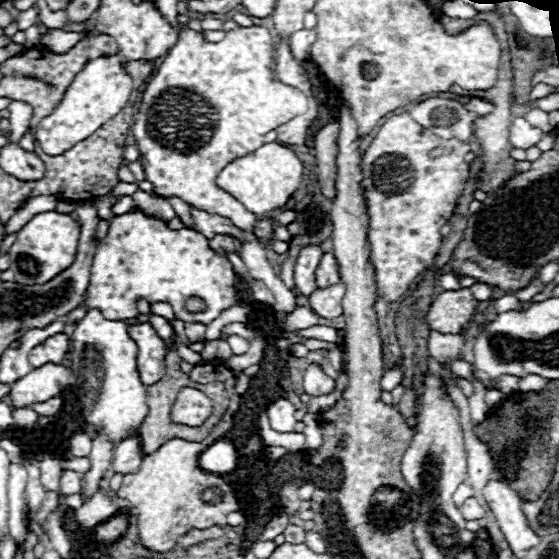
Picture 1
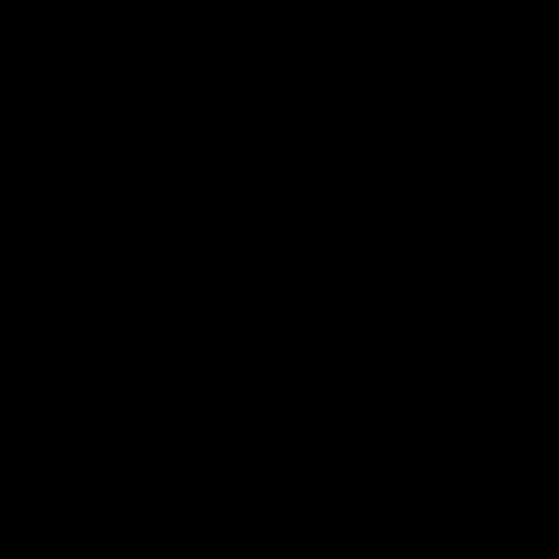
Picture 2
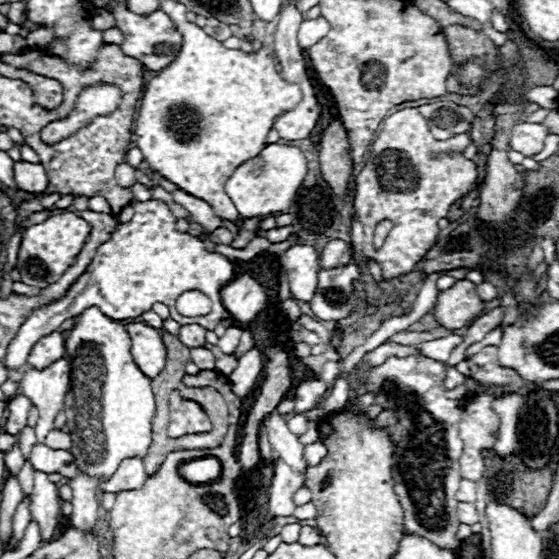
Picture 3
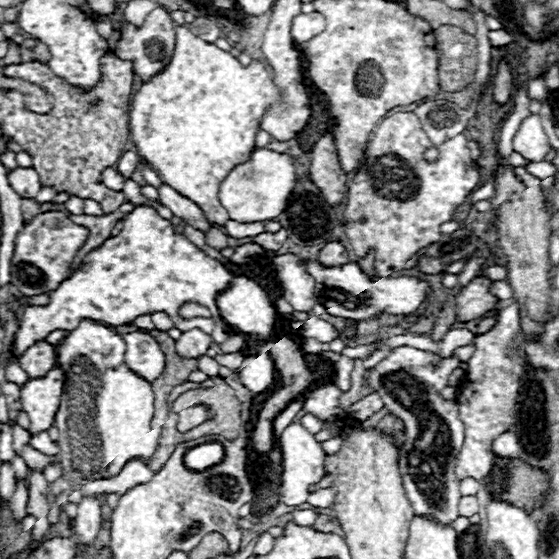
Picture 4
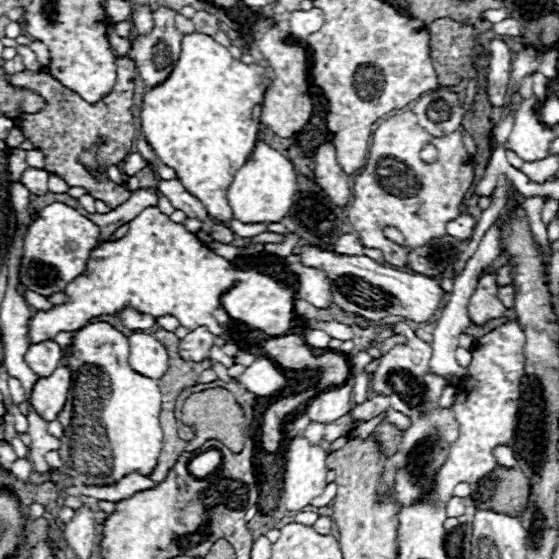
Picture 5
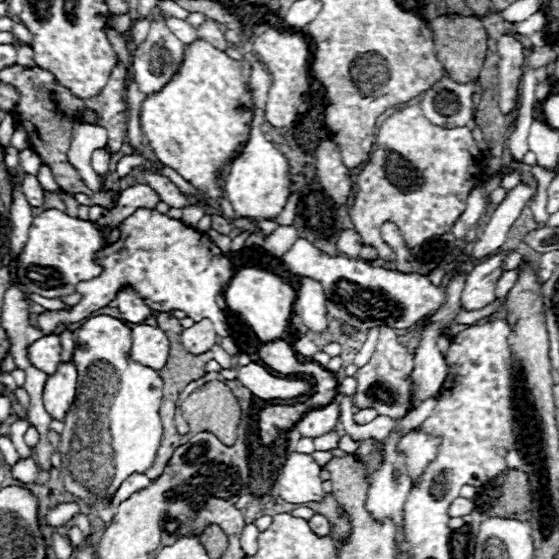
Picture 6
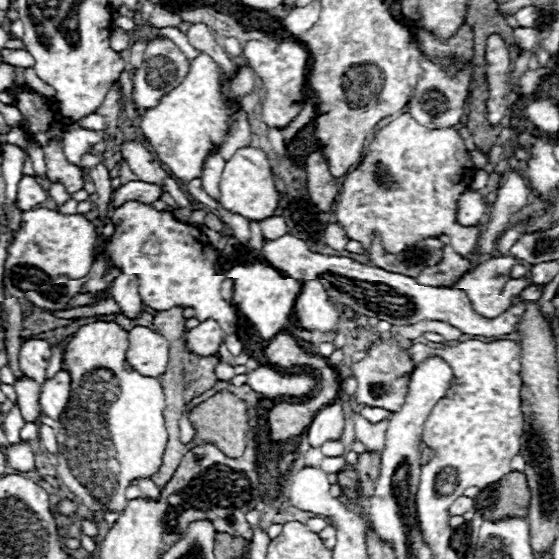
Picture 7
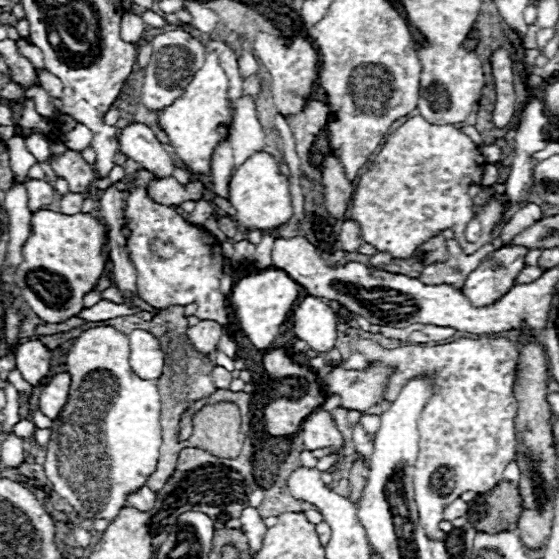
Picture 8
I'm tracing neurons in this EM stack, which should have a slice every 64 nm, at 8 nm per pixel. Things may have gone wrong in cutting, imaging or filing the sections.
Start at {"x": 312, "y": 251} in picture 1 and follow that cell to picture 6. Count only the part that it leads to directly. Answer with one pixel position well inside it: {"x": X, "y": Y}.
{"x": 312, "y": 304}

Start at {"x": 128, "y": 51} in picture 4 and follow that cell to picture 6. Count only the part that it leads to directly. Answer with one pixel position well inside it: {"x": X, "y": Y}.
{"x": 161, "y": 57}

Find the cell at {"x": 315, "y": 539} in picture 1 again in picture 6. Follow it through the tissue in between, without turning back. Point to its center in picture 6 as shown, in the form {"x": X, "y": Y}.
{"x": 321, "y": 525}

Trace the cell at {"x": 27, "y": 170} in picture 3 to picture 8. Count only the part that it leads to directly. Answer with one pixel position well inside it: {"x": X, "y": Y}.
{"x": 40, "y": 193}

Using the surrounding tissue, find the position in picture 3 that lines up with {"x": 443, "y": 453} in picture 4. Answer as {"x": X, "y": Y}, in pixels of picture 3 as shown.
{"x": 437, "y": 460}

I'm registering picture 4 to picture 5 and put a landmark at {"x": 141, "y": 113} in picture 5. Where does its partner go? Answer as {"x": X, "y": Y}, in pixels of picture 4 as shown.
{"x": 136, "y": 115}

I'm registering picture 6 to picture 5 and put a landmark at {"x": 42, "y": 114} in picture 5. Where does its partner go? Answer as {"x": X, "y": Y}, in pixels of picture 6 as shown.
{"x": 33, "y": 106}

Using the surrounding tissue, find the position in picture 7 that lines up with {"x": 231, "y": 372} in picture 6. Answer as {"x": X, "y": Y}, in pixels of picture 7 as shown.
{"x": 237, "y": 373}

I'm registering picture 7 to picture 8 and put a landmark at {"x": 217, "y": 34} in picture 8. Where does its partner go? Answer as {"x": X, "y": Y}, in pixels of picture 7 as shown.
{"x": 205, "y": 44}

